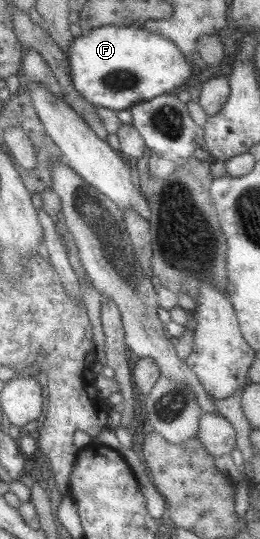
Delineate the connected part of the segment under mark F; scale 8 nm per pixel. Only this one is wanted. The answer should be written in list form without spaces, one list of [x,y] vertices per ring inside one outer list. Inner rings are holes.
[[[136,25],[101,26],[90,29],[73,38],[66,55],[69,60],[69,77],[75,90],[94,106],[113,111],[130,109],[132,105],[147,101],[157,95],[174,93],[185,84],[185,80],[192,72],[198,72],[195,65],[181,54],[181,50],[169,38],[151,33]]]

